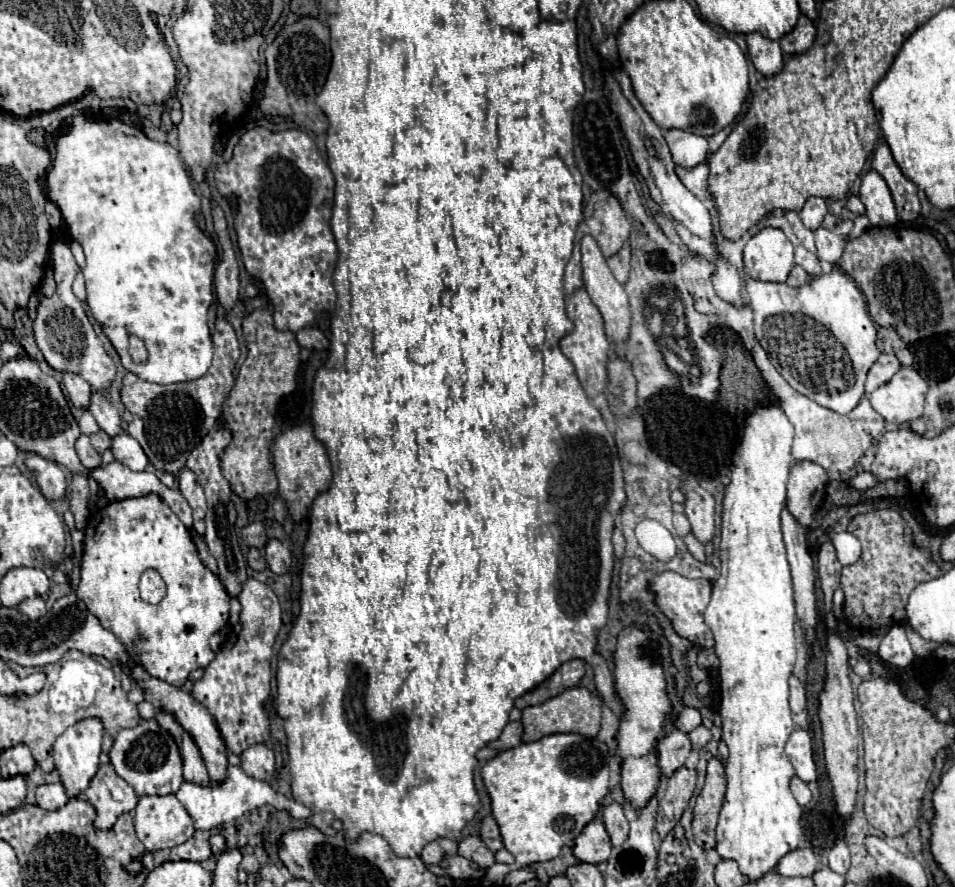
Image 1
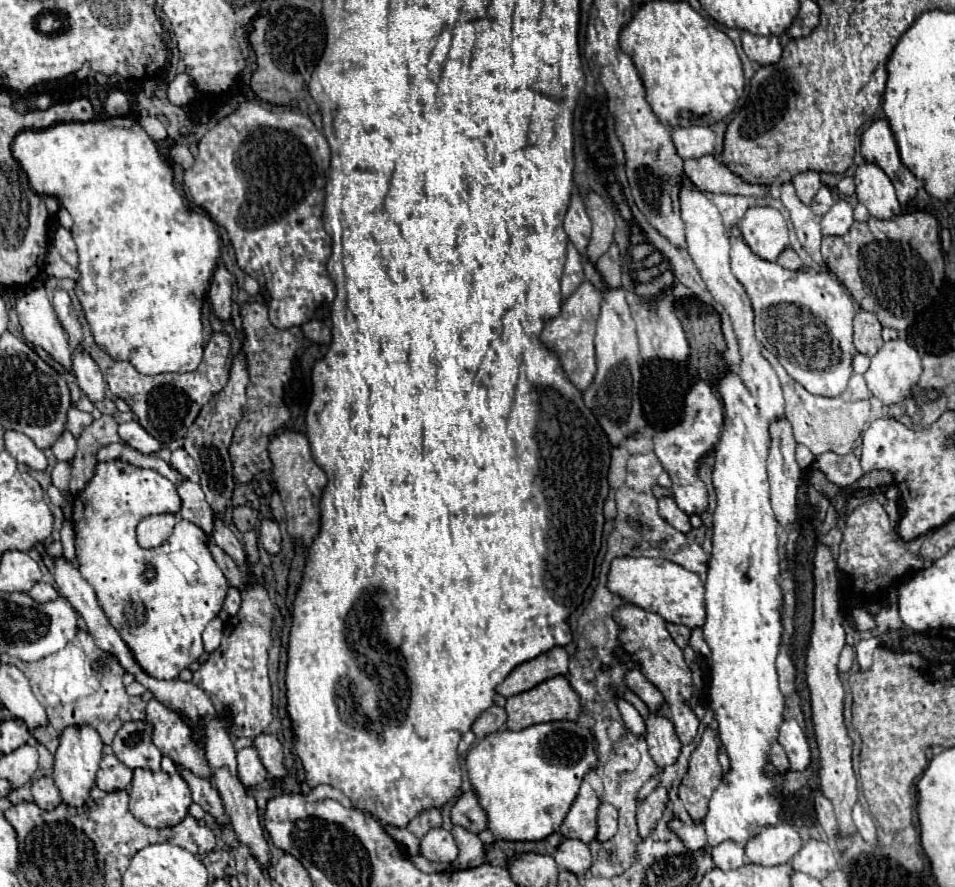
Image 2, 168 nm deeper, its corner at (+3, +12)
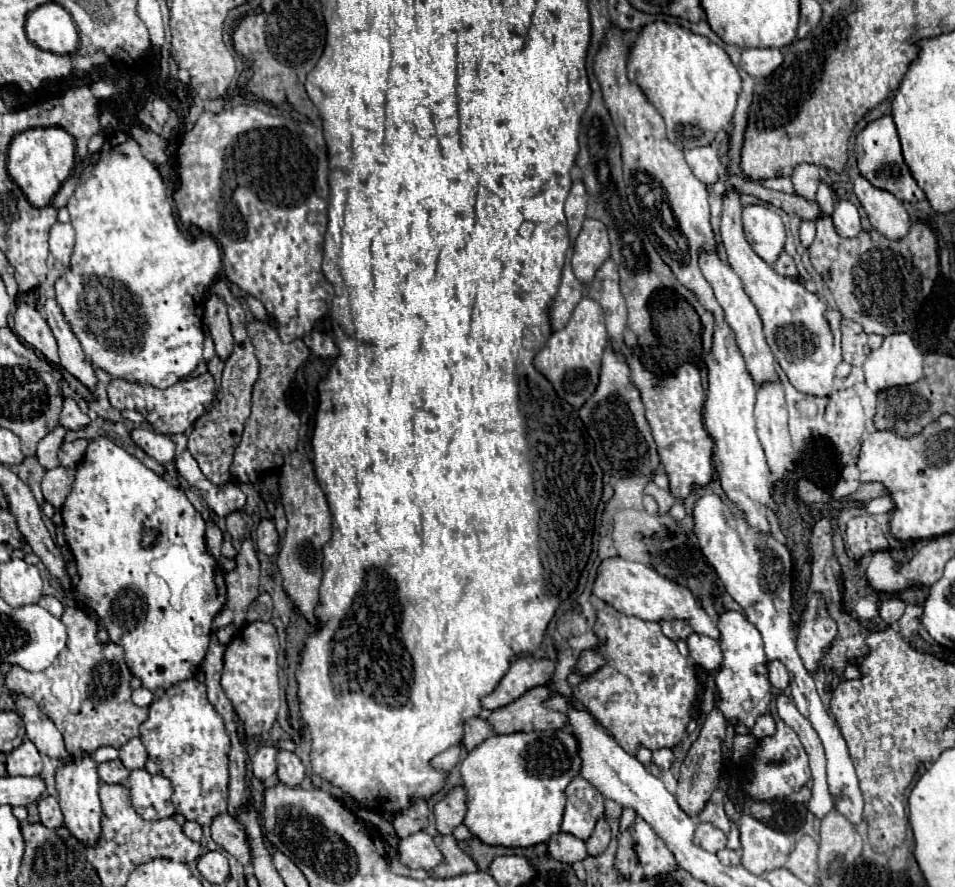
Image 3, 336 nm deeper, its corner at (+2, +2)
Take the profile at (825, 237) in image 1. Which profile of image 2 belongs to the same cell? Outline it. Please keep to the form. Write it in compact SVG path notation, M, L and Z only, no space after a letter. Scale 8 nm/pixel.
M839 200L833 208L821 218L821 228L825 236L841 236L849 232L853 224L853 208L847 200Z

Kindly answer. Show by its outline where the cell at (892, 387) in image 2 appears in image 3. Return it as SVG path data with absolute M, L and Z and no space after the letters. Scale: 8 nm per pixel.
M908 334L884 338L878 350L872 350L864 362L868 388L878 394L894 386L908 386L922 378L922 354Z

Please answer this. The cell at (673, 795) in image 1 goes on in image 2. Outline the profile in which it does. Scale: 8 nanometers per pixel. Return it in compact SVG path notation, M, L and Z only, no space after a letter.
M657 786L655 792L651 792L639 806L637 806L637 828L639 836L647 838L651 836L653 828L663 816L663 810L669 802L669 790L663 786Z

